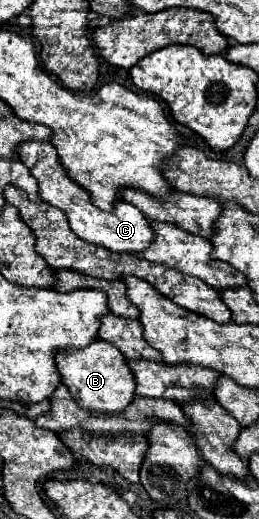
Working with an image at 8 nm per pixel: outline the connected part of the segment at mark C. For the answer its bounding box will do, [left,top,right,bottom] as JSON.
[16,141,152,253]

